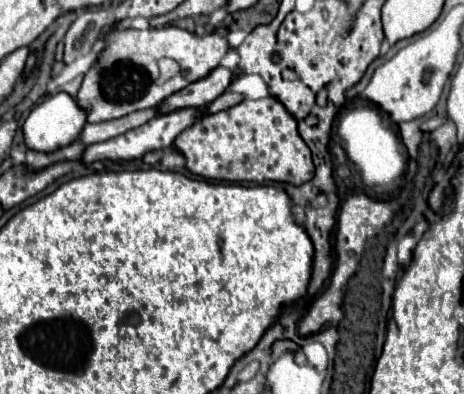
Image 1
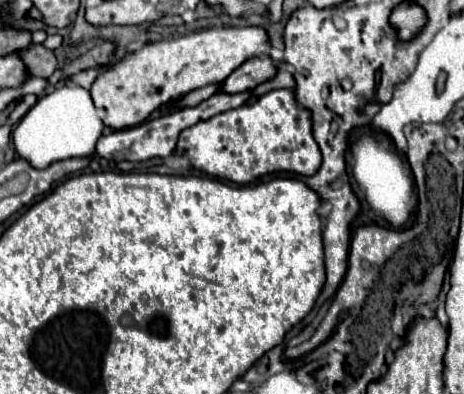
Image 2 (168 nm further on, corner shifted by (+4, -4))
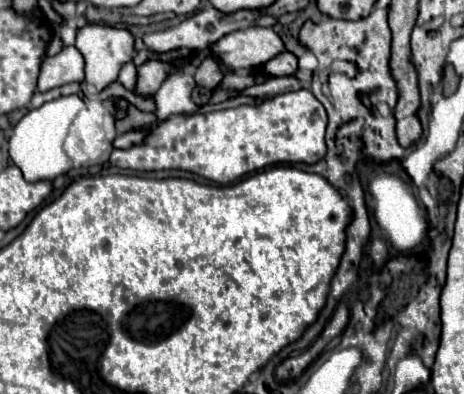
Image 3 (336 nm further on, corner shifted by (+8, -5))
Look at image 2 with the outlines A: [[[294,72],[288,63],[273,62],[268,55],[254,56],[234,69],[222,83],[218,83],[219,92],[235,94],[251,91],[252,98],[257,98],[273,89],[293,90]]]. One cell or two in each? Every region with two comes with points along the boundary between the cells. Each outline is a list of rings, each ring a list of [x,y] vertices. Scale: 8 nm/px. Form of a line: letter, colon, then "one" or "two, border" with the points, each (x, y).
A: two, border (274, 62), (276, 70), (273, 75), (256, 84), (250, 90)

